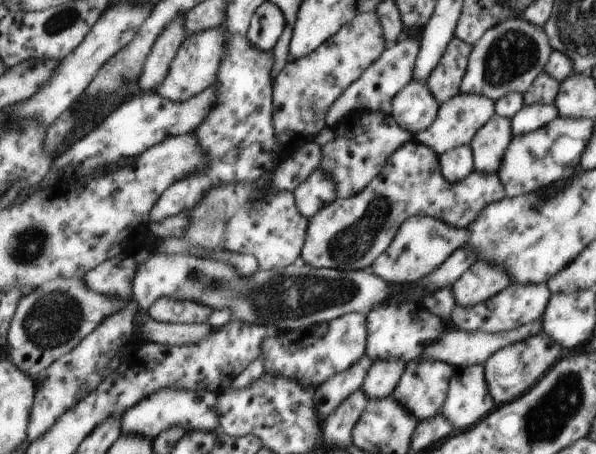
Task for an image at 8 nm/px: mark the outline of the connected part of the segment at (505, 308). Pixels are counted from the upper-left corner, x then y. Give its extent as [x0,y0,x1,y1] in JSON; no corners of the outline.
[448,283,551,333]

